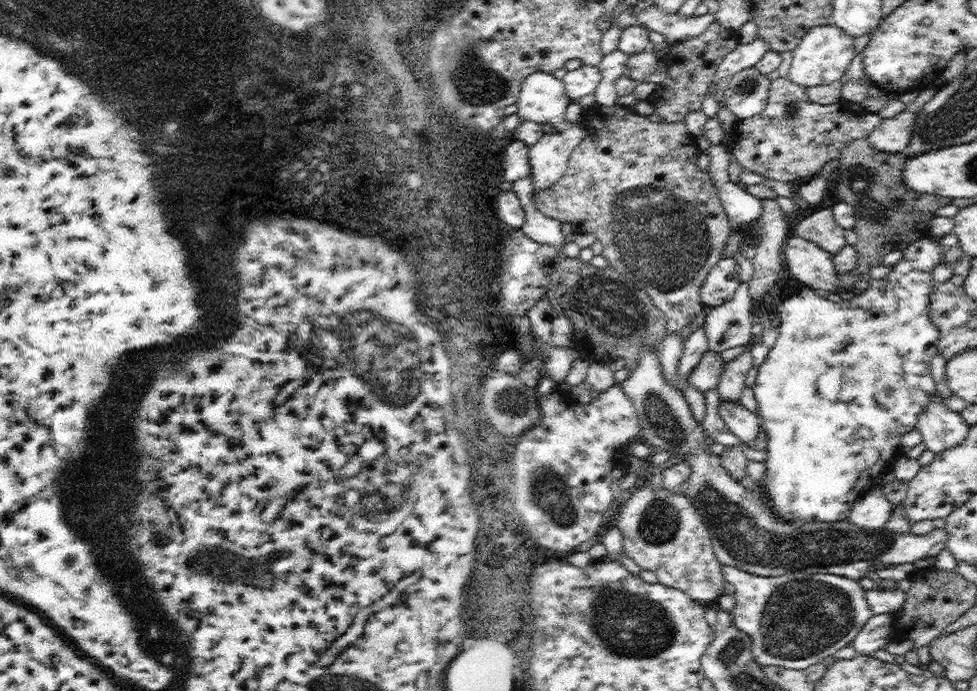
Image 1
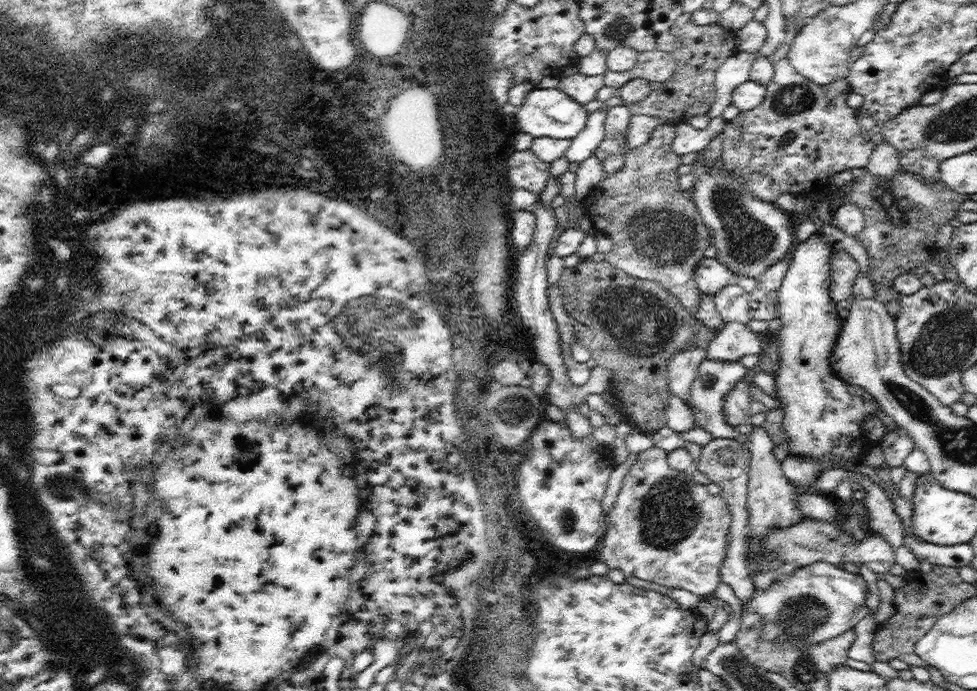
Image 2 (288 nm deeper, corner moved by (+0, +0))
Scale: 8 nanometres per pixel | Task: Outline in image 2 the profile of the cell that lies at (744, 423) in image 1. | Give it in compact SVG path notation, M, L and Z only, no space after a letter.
M751 424L751 432L745 436L749 438L745 444L745 450L749 452L749 474L747 474L747 514L749 514L749 534L753 538L759 538L767 534L767 528L789 528L795 526L803 516L799 514L795 506L795 498L799 494L797 486L793 486L781 470L781 462L775 458L773 448L775 444L771 442L769 434L761 428Z

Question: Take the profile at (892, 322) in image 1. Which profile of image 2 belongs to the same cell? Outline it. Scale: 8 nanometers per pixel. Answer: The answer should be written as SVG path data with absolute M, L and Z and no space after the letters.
M817 232L805 242L795 244L789 254L791 262L777 292L777 320L781 322L781 330L777 330L779 364L773 396L783 406L789 456L815 460L821 472L845 468L847 462L861 464L873 448L881 448L881 442L869 440L861 430L865 420L877 418L877 412L881 412L879 402L861 386L843 380L831 362L847 320L839 318L829 296L829 256L831 246Z

